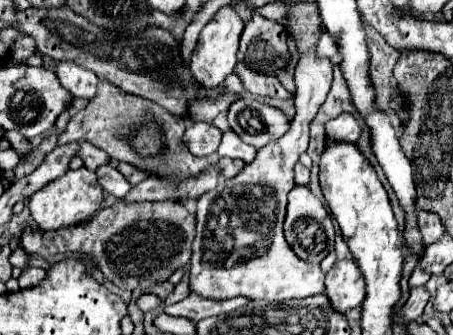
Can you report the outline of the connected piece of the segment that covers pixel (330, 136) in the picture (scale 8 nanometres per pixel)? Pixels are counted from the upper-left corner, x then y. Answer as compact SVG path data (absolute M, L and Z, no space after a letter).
M343 113L335 119L331 119L325 125L323 141L343 141L343 143L355 143L361 135L361 129L357 125L357 117L351 113Z

